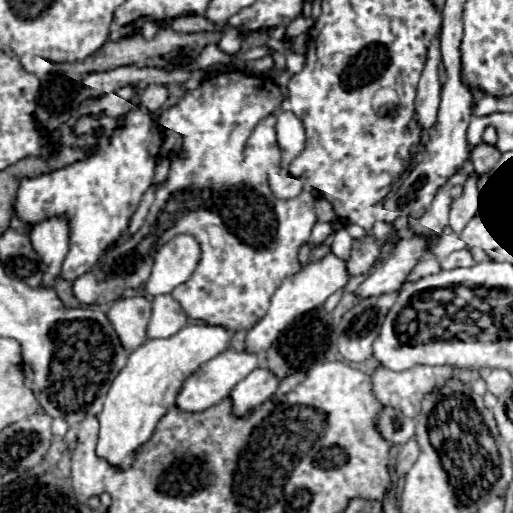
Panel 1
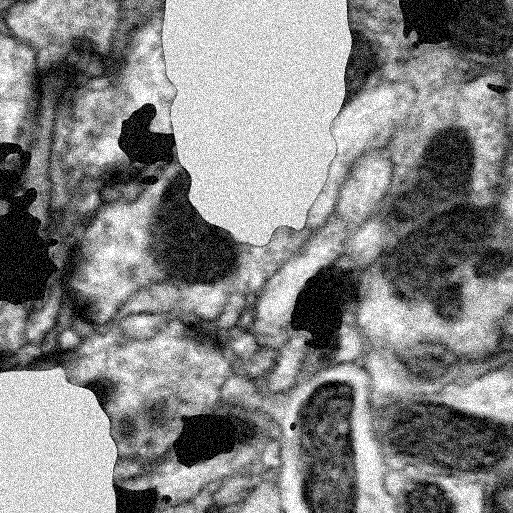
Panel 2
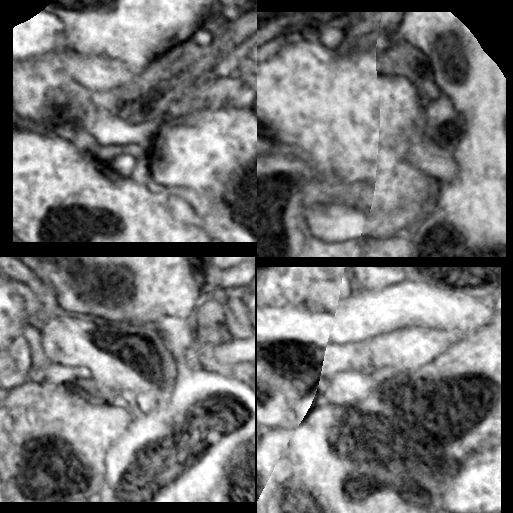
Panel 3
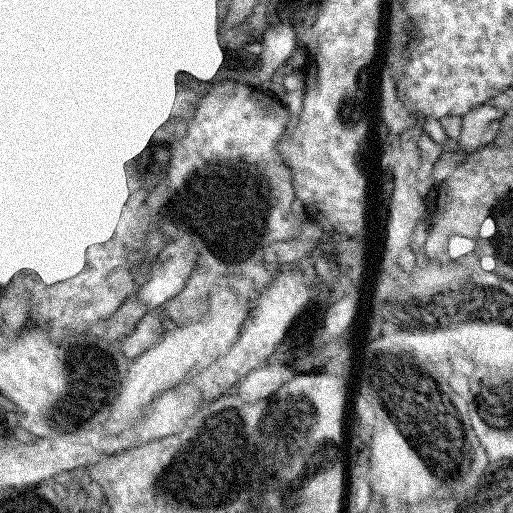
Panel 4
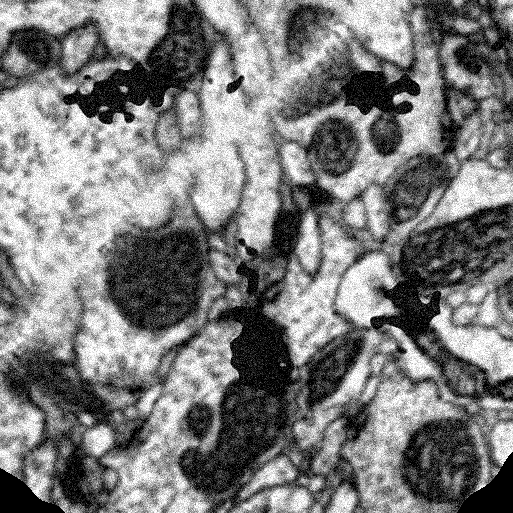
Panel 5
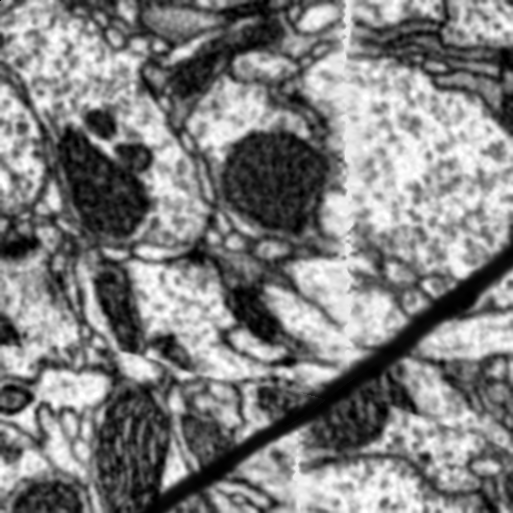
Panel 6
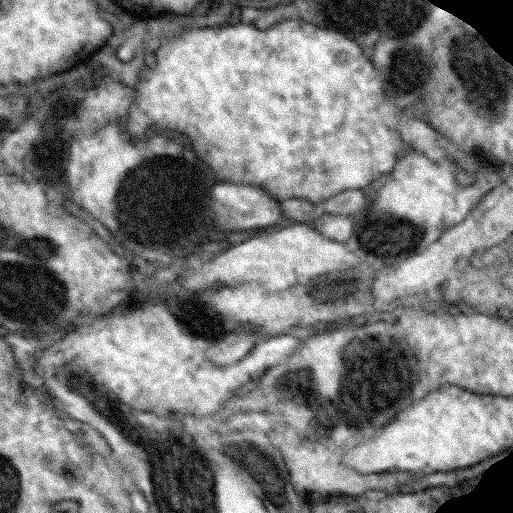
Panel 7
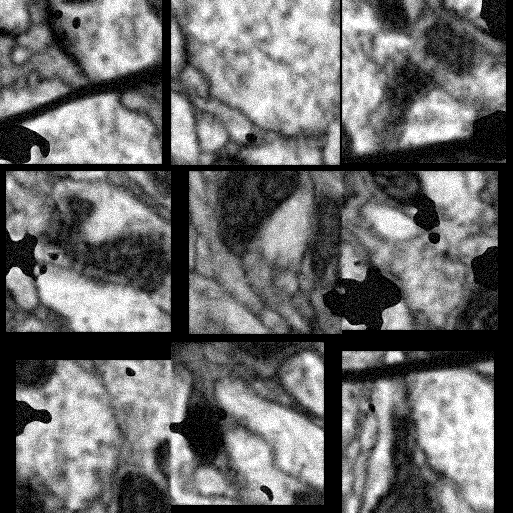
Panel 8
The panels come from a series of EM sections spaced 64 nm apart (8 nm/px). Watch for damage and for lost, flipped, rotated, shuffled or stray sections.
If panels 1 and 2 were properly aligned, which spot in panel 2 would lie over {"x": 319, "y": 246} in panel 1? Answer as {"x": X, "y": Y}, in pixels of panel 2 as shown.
{"x": 240, "y": 320}

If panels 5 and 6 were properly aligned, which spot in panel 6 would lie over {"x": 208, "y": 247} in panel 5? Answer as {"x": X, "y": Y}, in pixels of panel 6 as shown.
{"x": 282, "y": 249}

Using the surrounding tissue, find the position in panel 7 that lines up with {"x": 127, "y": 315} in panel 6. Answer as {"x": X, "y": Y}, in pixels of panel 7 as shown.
{"x": 99, "y": 391}

